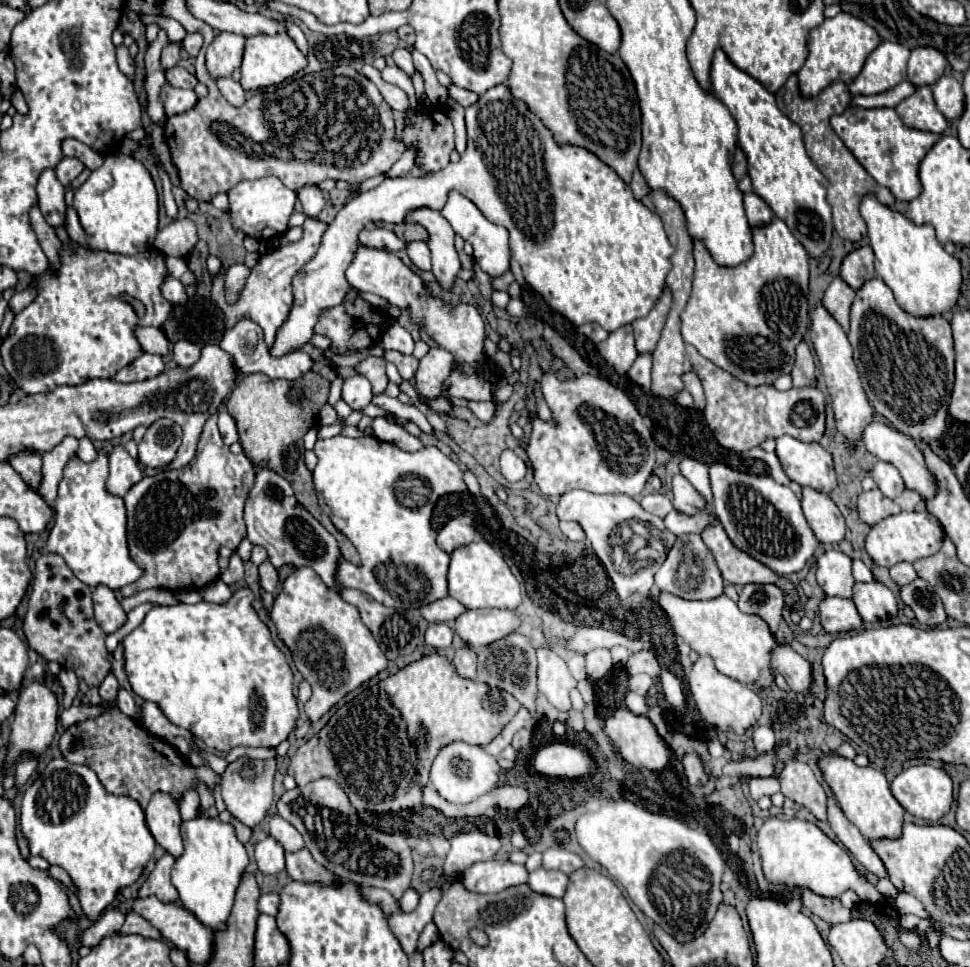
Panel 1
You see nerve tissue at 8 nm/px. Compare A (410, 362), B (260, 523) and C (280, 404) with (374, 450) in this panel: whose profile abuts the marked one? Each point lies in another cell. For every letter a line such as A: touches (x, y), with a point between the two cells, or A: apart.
A: apart
B: touches (335, 573)
C: touches (321, 507)

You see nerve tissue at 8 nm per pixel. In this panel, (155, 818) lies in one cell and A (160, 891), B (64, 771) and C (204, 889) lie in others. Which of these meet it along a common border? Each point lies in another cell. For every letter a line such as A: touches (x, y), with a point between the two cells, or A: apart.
A: touches (169, 853)
B: touches (149, 828)
C: touches (182, 840)

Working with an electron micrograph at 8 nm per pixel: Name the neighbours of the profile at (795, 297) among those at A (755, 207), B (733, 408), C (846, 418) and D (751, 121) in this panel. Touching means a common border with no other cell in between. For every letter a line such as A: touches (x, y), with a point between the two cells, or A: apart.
A: touches (763, 224)
B: touches (725, 369)
C: touches (808, 321)
D: touches (793, 234)

